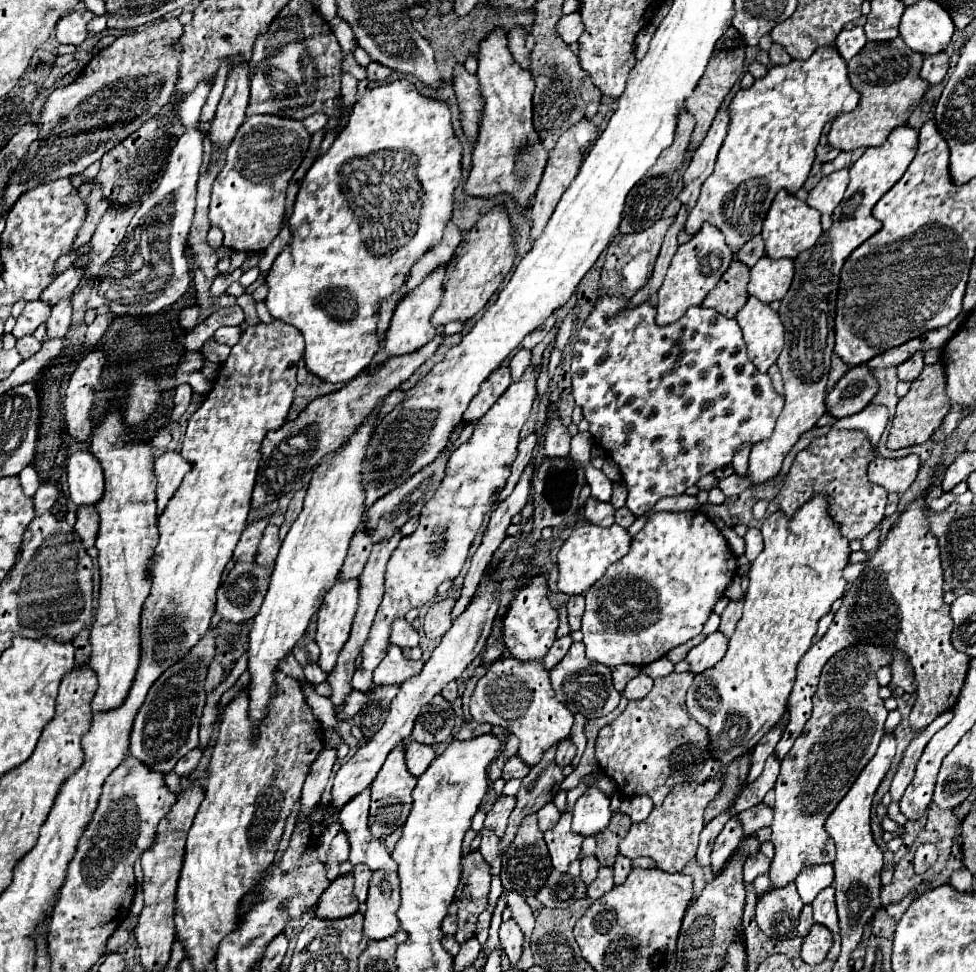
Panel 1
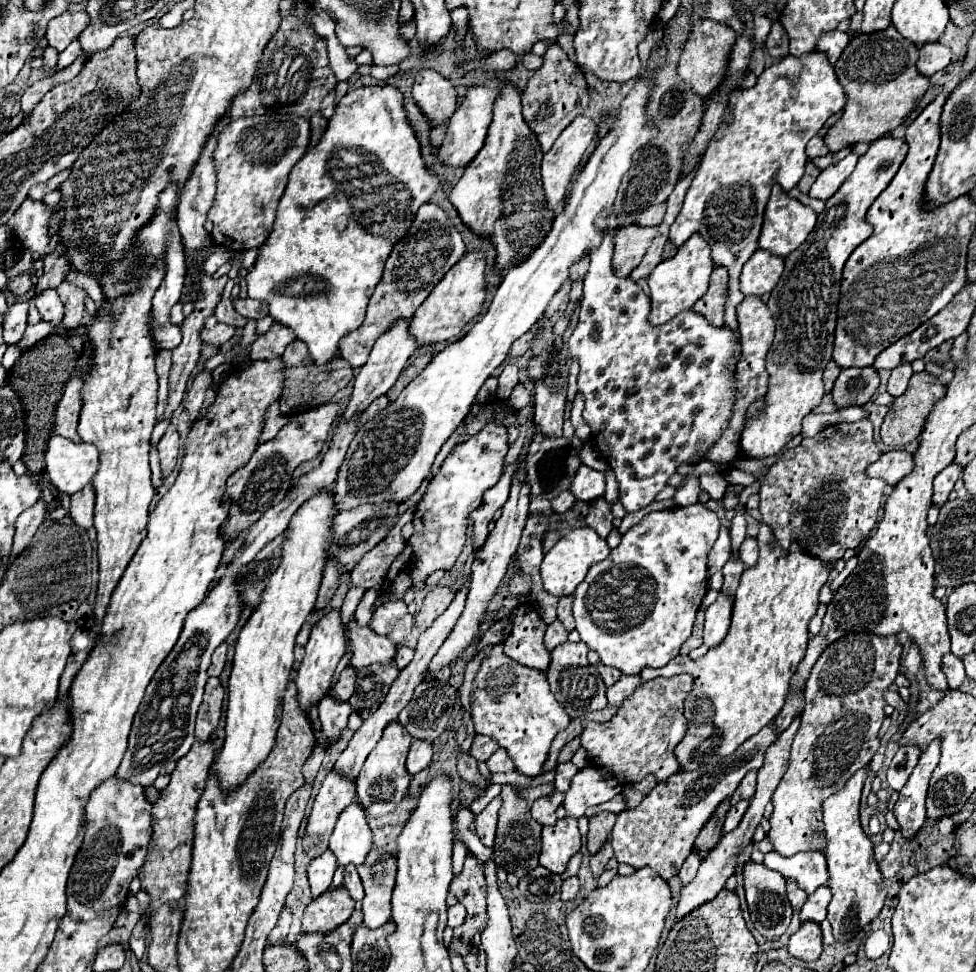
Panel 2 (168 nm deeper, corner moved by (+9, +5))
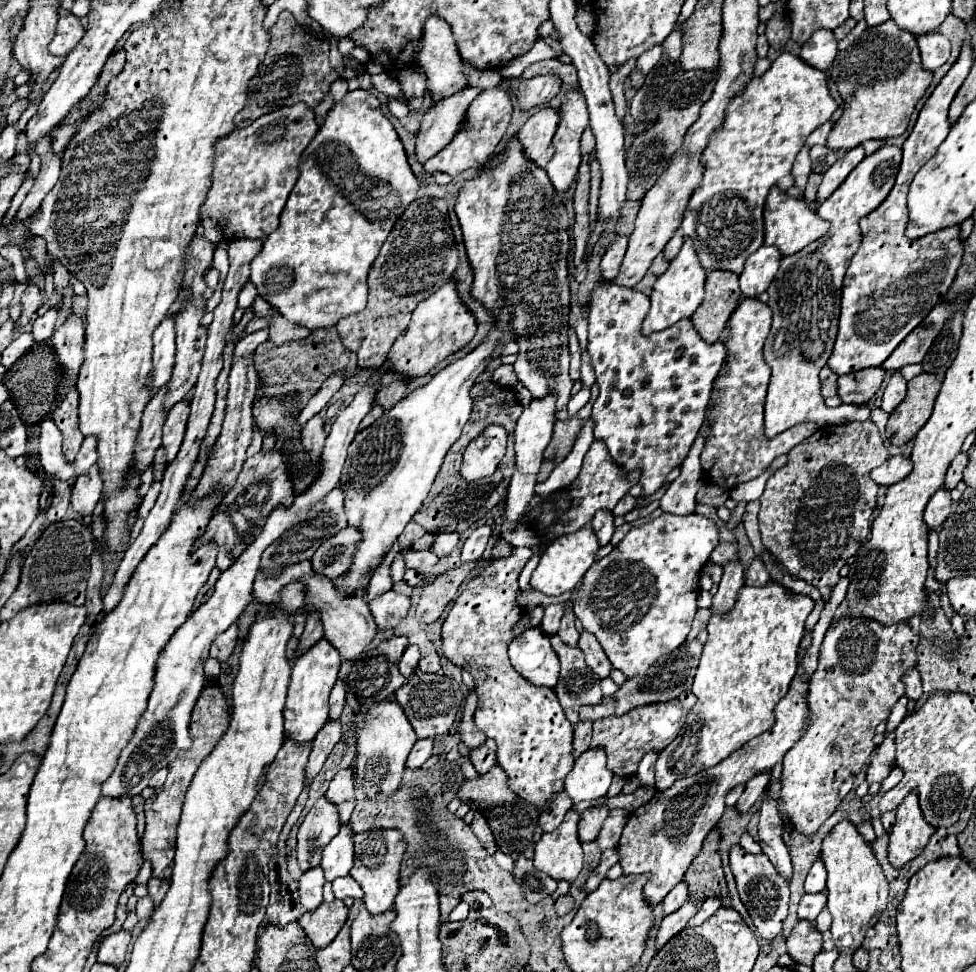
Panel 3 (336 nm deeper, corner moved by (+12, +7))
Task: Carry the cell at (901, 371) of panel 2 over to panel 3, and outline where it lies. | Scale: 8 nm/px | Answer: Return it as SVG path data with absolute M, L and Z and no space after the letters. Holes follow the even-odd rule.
M892 372L892 376L888 378L888 386L884 388L884 396L882 396L882 410L884 412L892 412L906 396L906 380L900 372Z

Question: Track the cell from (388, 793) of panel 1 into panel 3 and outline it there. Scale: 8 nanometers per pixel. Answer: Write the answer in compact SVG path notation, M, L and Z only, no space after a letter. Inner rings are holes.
M384 700L382 704L374 704L374 708L358 712L354 720L354 730L358 742L356 774L364 786L364 792L370 800L378 800L378 802L386 800L398 790L402 782L406 758L418 736L414 728L410 728L410 722L406 720L396 700Z

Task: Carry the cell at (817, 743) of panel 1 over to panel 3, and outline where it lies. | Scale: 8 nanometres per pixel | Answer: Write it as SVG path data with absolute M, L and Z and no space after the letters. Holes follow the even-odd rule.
M846 618L828 628L820 648L818 670L814 672L808 688L810 724L804 730L802 738L786 752L782 760L782 812L792 828L802 836L814 836L824 820L832 816L842 798L850 792L858 772L874 750L872 738L876 734L876 726L890 716L896 700L904 694L902 674L916 666L916 646L918 636L910 632L908 622L882 626L876 620Z

